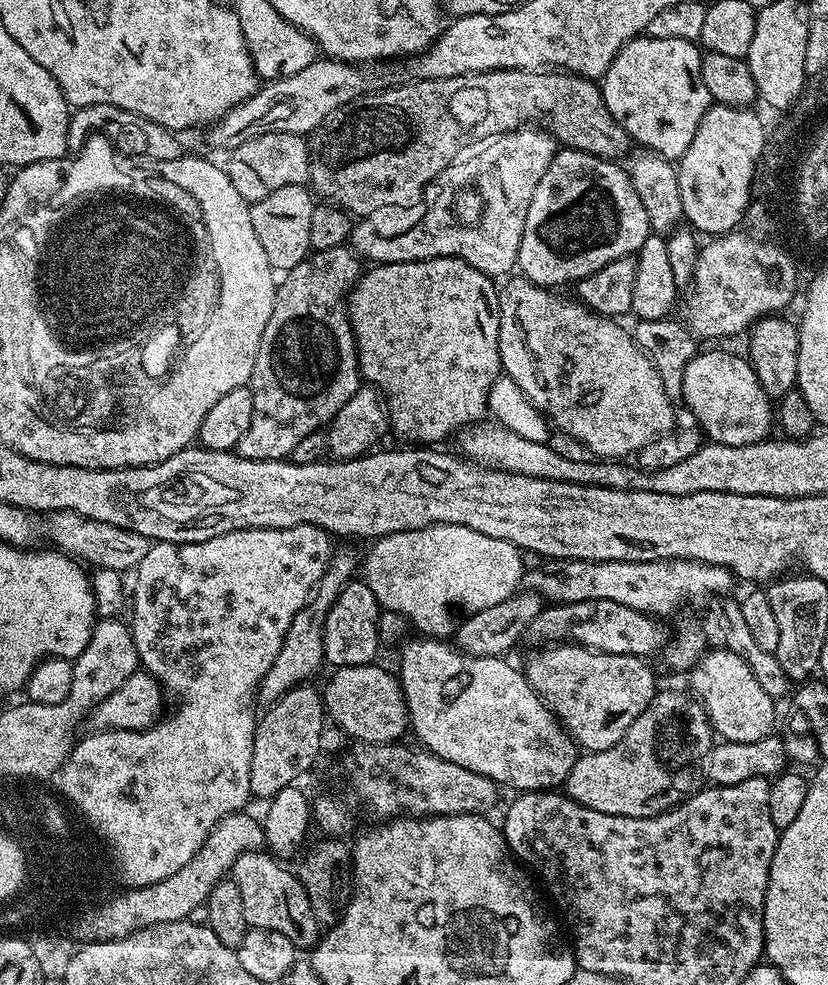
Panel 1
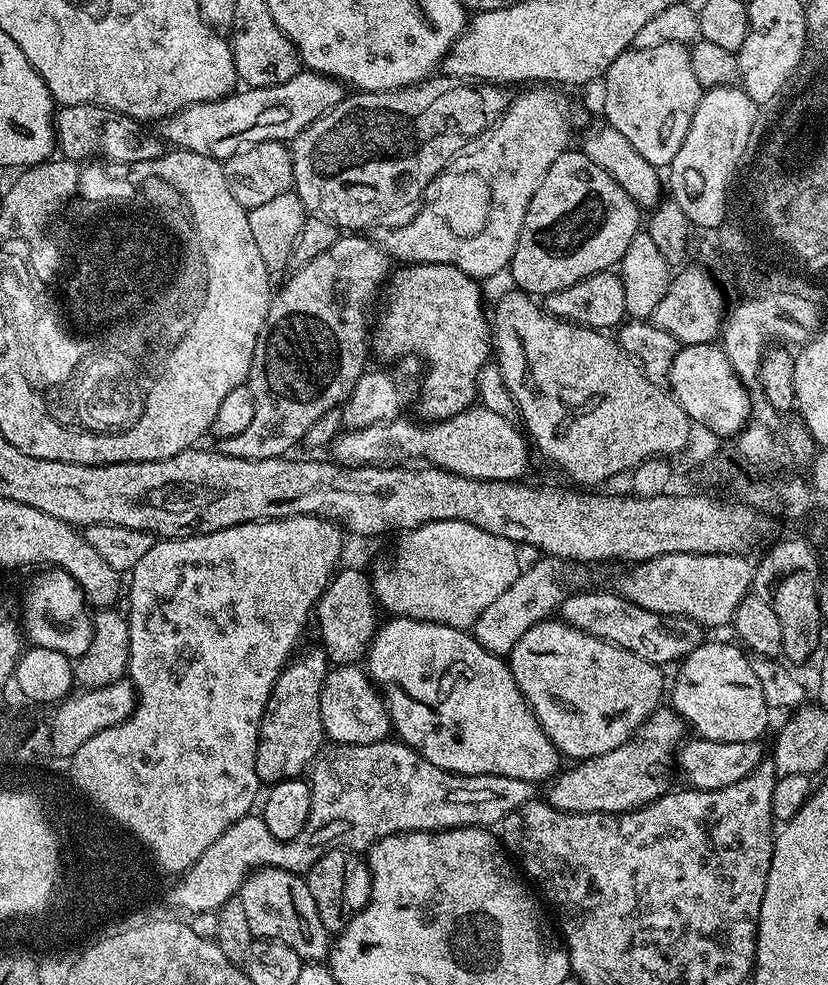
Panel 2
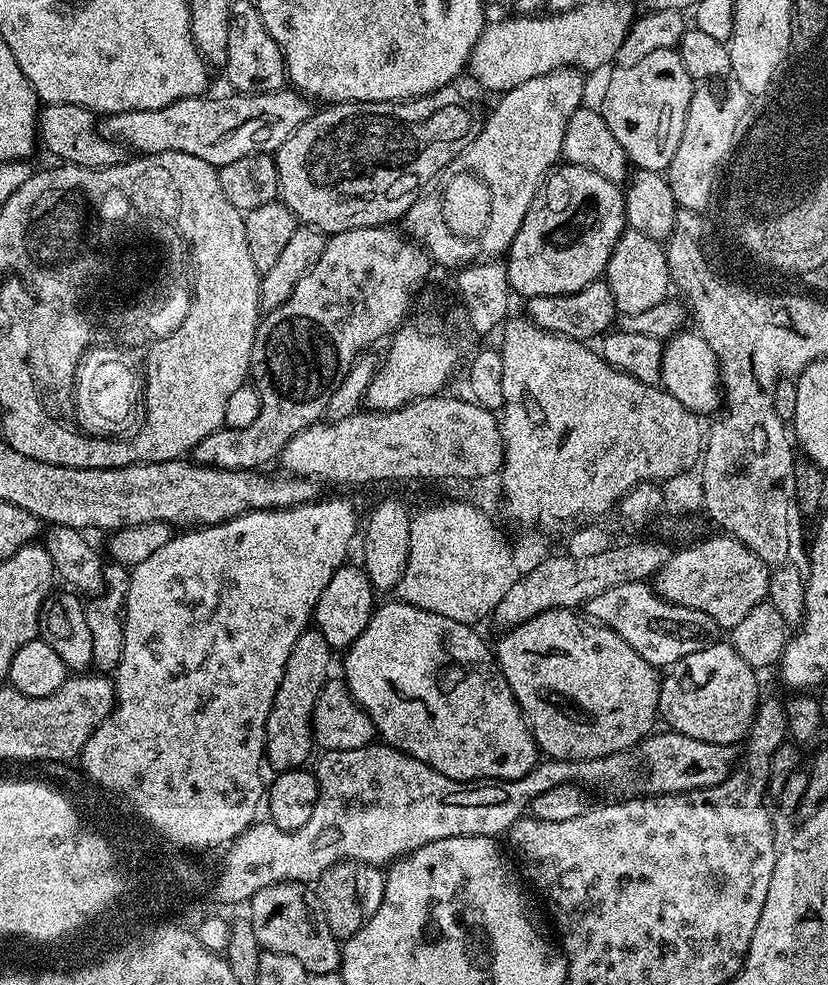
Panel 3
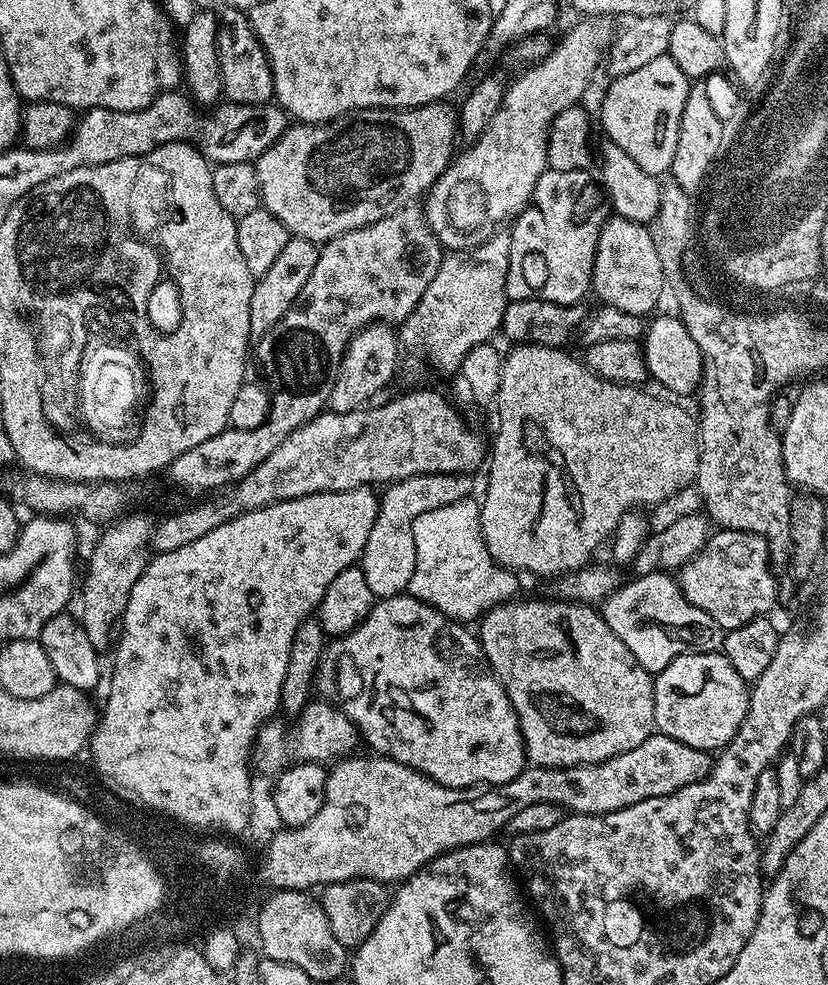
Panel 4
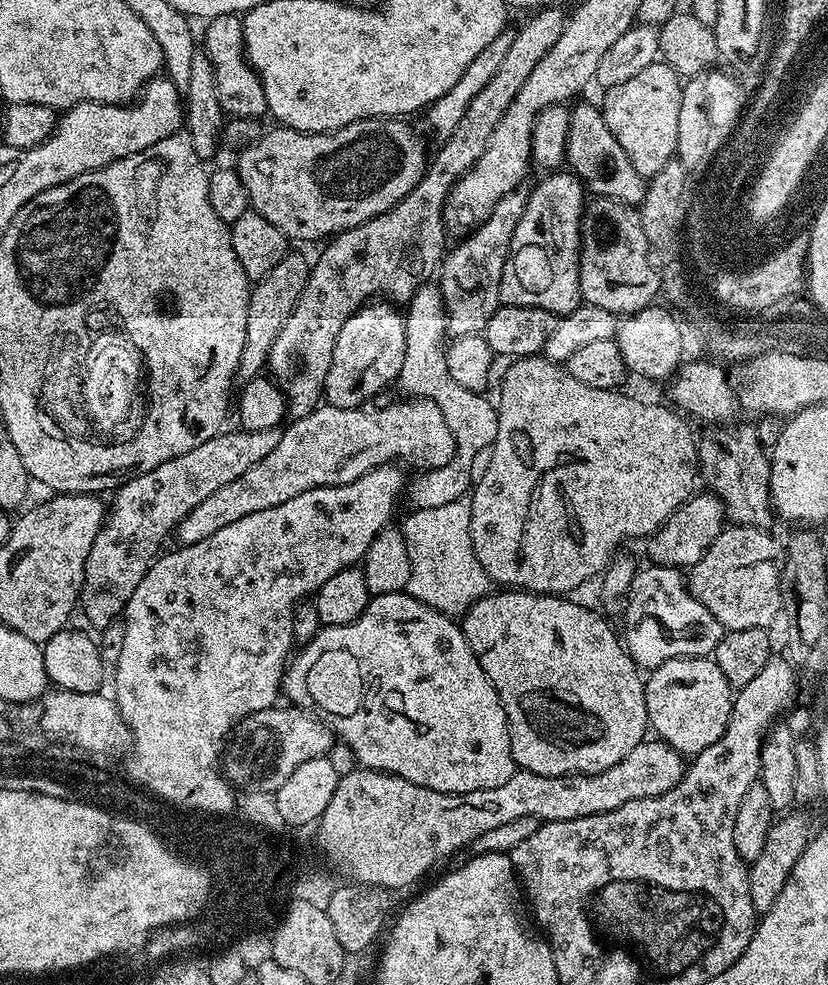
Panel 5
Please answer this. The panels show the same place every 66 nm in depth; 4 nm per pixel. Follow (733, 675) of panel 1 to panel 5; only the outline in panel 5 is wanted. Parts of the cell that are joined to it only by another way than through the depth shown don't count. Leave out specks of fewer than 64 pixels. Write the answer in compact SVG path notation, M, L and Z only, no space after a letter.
M679 656L662 662L647 673L644 689L651 731L685 757L695 756L722 738L730 718L734 690L726 682L726 674L718 670L715 659Z

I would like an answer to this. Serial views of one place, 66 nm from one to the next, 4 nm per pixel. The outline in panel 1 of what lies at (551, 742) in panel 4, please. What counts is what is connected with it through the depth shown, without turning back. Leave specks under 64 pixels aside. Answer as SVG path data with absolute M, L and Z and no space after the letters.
M556 642L551 646L541 647L528 660L528 665L523 665L522 671L528 680L532 683L532 688L539 696L542 697L548 709L558 717L561 724L568 731L568 735L576 741L577 745L584 752L597 752L598 750L606 750L610 746L614 746L614 742L618 742L618 738L622 738L622 734L626 734L626 730L630 730L630 722L634 722L634 718L638 718L638 714L642 714L642 710L646 710L648 705L658 691L656 685L656 676L652 673L652 668L647 659L639 656L627 656L626 654L610 654L609 652L597 652L594 648L584 648L581 644L569 644L567 642Z

